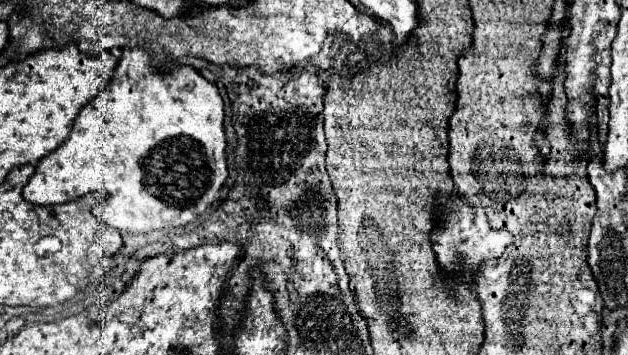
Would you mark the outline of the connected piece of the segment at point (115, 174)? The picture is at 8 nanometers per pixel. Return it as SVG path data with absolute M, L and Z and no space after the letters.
M143 46L125 48L123 58L117 62L109 84L91 102L87 102L81 108L81 112L77 114L77 118L73 122L73 128L71 128L67 140L57 150L53 150L51 154L47 154L45 158L39 160L39 164L35 168L35 174L31 176L31 180L23 188L23 198L31 204L37 204L37 206L49 206L49 204L71 202L75 198L81 198L87 192L98 192L101 194L101 200L93 208L93 214L99 220L107 222L109 226L117 228L119 232L151 232L151 230L161 230L161 228L185 226L187 222L191 222L199 214L203 214L215 200L219 200L219 190L223 188L223 184L229 176L227 162L225 162L227 142L225 142L225 130L223 130L223 118L225 118L223 108L225 108L223 98L221 98L217 86L213 82L205 80L201 74L197 74L195 68L179 66L179 68L173 68L169 72L159 72L151 66L151 54L149 54L147 48L143 48Z

